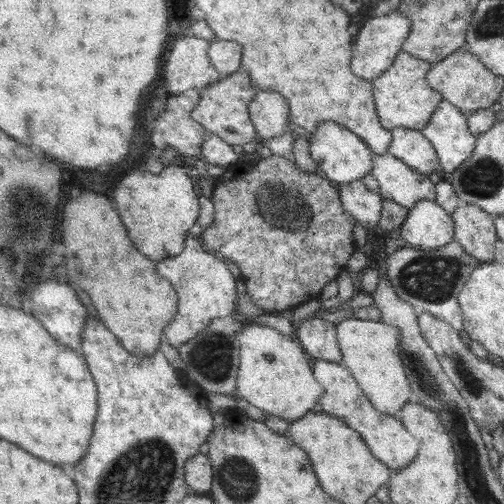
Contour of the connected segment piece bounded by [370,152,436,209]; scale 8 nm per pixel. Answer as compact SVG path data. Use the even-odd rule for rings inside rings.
M388 152L382 155L373 153L370 174L376 178L381 196L404 208L410 209L422 199L435 200L435 185L418 173Z

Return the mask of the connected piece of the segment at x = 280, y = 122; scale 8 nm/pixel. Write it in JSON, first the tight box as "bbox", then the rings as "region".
{"bbox":[249,88,289,140],"region":[[[256,88],[249,105],[249,118],[260,140],[282,136],[289,130],[288,104],[277,92]]]}

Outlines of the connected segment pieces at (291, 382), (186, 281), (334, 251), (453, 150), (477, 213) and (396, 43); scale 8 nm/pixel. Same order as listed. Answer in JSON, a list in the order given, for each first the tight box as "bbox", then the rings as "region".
[{"bbox":[236,321,324,423],"region":[[[251,321],[237,333],[237,339],[240,362],[236,391],[242,399],[266,414],[276,415],[289,423],[302,418],[316,406],[324,390],[314,376],[312,357],[295,338]]]},{"bbox":[158,234,236,349],"region":[[[190,234],[185,252],[178,258],[164,260],[158,268],[166,278],[170,278],[170,282],[174,282],[181,302],[178,316],[165,331],[169,342],[175,348],[180,349],[200,333],[200,330],[196,330],[196,320],[198,320],[198,328],[206,328],[214,318],[230,316],[230,312],[234,310],[236,304],[234,276],[230,274],[230,270],[222,260],[204,252],[204,246],[196,240],[196,236]]]},{"bbox":[200,156,357,313],"region":[[[272,156],[264,159],[259,158],[254,162],[234,164],[230,168],[225,169],[224,175],[217,178],[216,184],[214,184],[213,195],[210,198],[215,210],[214,222],[204,228],[200,236],[206,243],[206,246],[210,247],[210,250],[215,250],[220,256],[230,258],[240,268],[242,276],[246,278],[243,282],[246,284],[246,290],[251,298],[251,302],[263,308],[266,313],[280,313],[283,310],[292,309],[311,300],[319,299],[321,290],[346,269],[347,262],[357,248],[352,236],[352,228],[354,228],[356,220],[343,209],[338,190],[319,171],[314,173],[301,171],[293,159]]]},{"bbox":[421,99,477,174],"region":[[[442,99],[430,121],[423,127],[421,133],[432,143],[436,151],[440,166],[452,174],[474,152],[477,137],[475,137],[467,125],[466,115],[450,105],[450,102]]]},{"bbox":[451,204,497,262],"region":[[[463,204],[451,214],[453,218],[454,240],[458,241],[468,254],[471,254],[479,262],[494,261],[494,244],[496,244],[497,232],[494,219],[485,211],[474,204]]]},{"bbox":[350,10,410,82],"region":[[[399,10],[389,15],[384,15],[382,18],[370,18],[360,28],[360,42],[356,38],[356,44],[354,44],[354,54],[352,54],[352,64],[350,64],[350,68],[354,70],[352,74],[358,74],[360,78],[370,82],[381,76],[394,63],[410,31],[410,19]]]}]

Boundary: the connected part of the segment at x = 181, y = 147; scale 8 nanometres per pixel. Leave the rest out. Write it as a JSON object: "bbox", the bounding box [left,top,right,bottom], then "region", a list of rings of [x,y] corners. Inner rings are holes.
{"bbox":[152,89,208,158],"region":[[[199,89],[169,96],[168,106],[155,121],[152,143],[161,152],[172,146],[181,158],[199,156],[208,131],[192,118],[194,107],[201,98]]]}

